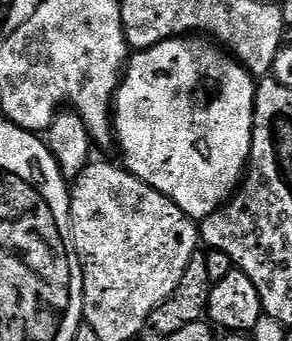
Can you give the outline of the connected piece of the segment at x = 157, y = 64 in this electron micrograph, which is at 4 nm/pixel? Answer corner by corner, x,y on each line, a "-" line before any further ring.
173,37
172,40
163,41
149,49
133,52
123,70
120,83
116,86
116,95
112,98
110,110
110,125
114,130
114,137
116,133
117,143
120,144
120,153
124,156
123,168
127,169
129,173
133,173
138,179
145,181
150,187
154,187
162,195
170,198
188,217
203,219
216,212
233,196
232,185
239,186
241,184
246,173
246,162
252,156
252,124
256,106
253,94
250,92
250,85
248,89
248,81
250,82
249,74
239,61
229,56
223,48
204,39

